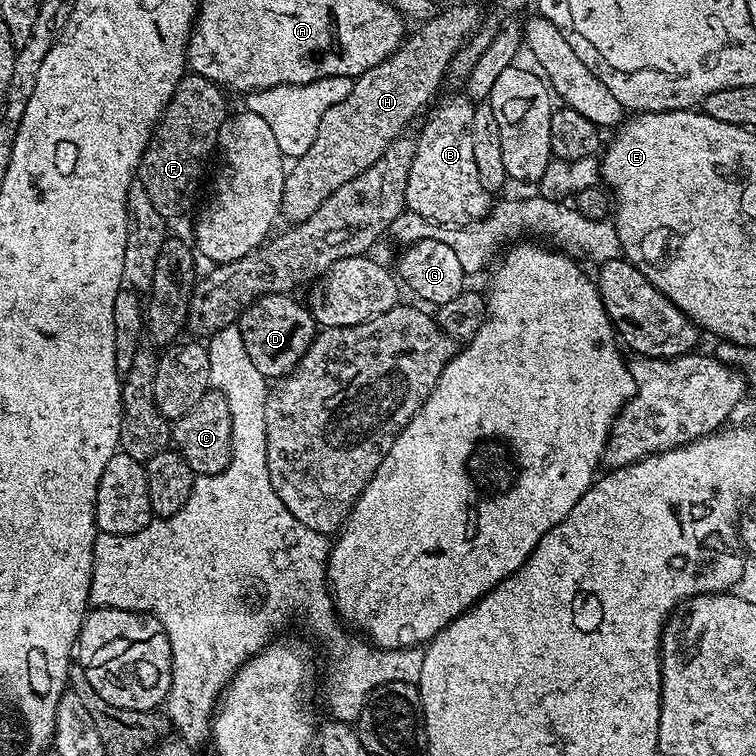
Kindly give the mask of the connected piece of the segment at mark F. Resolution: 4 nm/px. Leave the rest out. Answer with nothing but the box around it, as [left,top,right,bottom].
[138,74,230,218]

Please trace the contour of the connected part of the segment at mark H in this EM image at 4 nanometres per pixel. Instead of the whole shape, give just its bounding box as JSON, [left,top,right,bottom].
[281,4,482,225]

